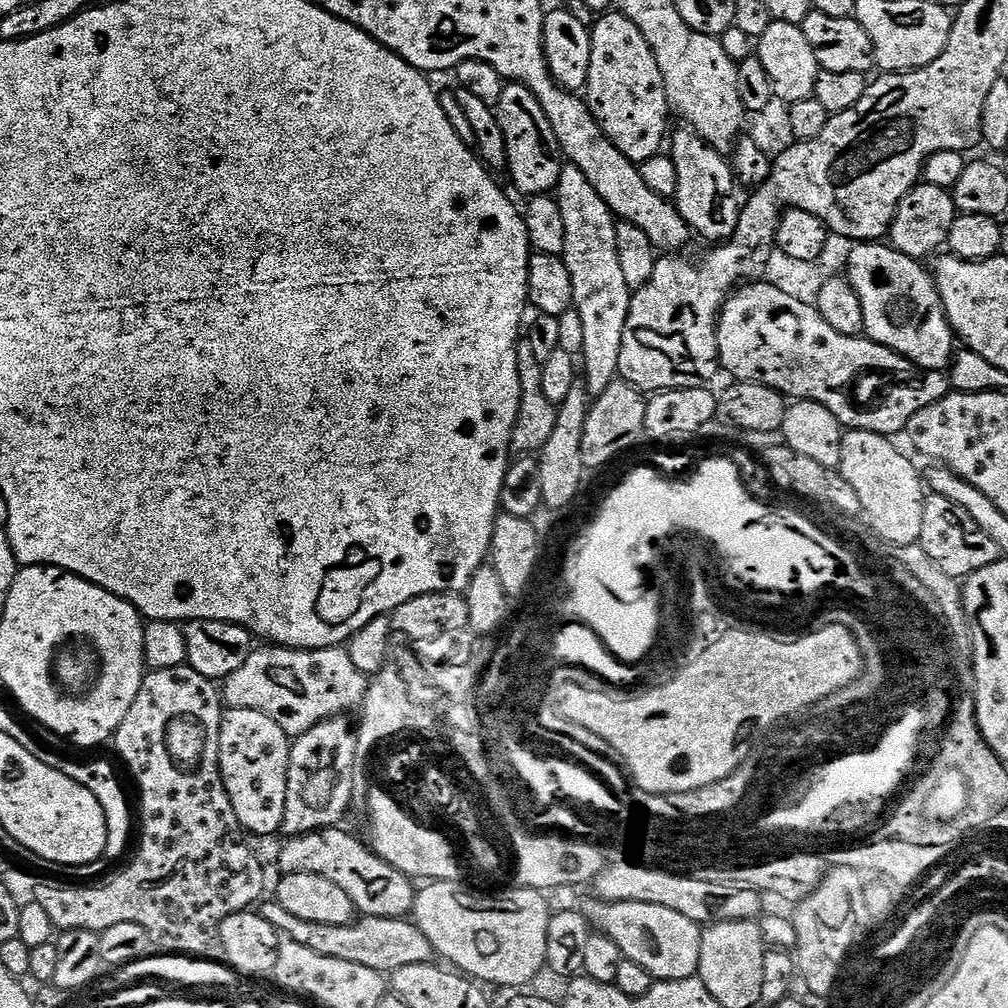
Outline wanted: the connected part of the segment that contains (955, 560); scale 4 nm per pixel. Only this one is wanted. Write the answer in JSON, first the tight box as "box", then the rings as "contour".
{"box":[919,494,1001,578],"contour":[[[928,494],[922,506],[922,534],[919,546],[926,552],[930,562],[942,572],[953,578],[972,576],[975,572],[987,573],[994,562],[1001,560],[998,546],[962,506],[950,502],[950,498],[942,498],[942,494]]]}

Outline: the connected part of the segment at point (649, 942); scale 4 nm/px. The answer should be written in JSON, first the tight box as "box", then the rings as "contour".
{"box":[590,899,702,981],"contour":[[[593,899],[590,924],[597,933],[607,936],[616,944],[621,957],[638,962],[650,973],[653,981],[691,980],[699,973],[702,955],[701,925],[682,918],[678,910],[666,910],[666,906],[654,906],[646,902],[605,902]]]}

